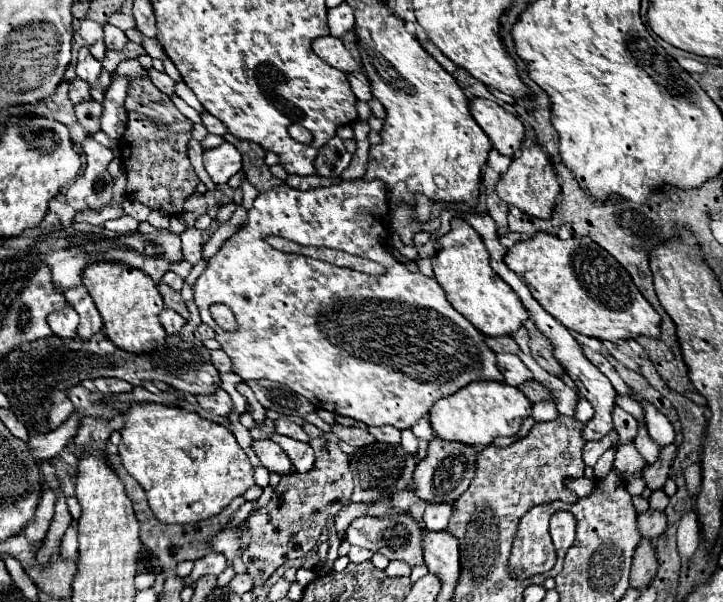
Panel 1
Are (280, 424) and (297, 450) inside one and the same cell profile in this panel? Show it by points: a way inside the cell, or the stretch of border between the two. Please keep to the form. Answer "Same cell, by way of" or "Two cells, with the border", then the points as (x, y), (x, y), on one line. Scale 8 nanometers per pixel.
Two cells, with the border (276, 432), (278, 434), (284, 435), (285, 437), (290, 437), (291, 439), (309, 442)

